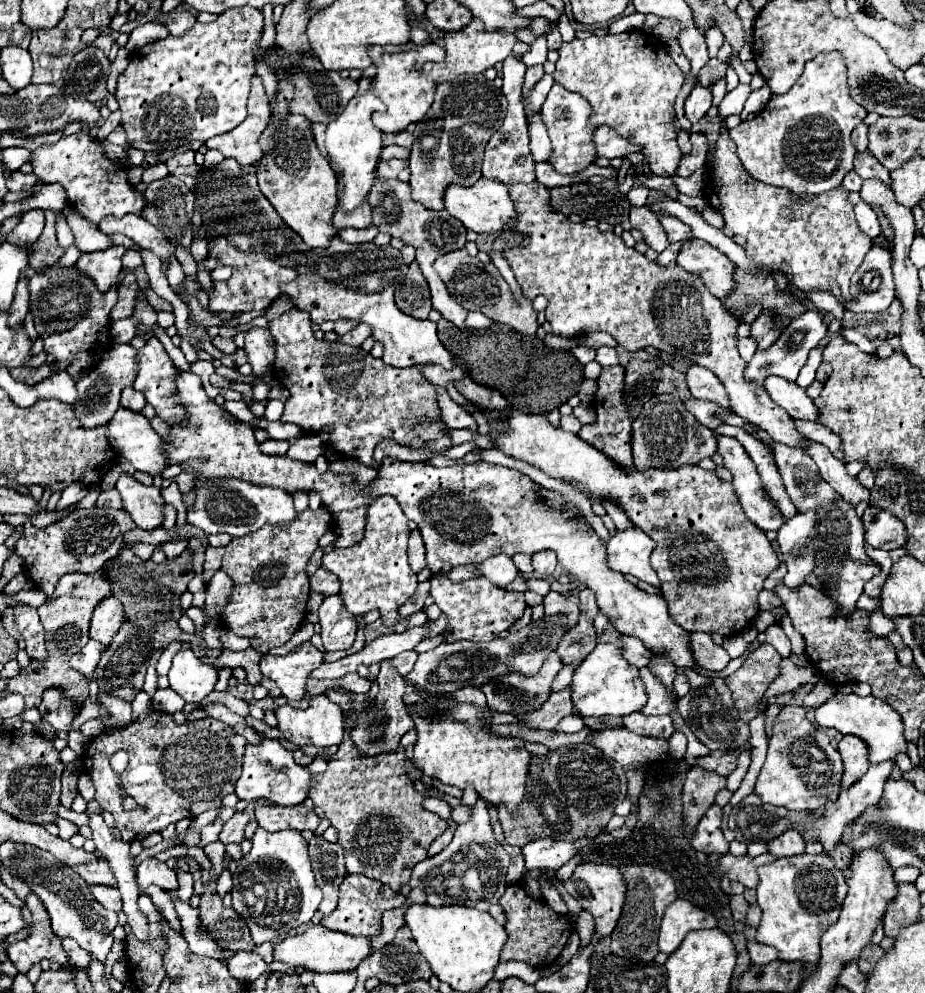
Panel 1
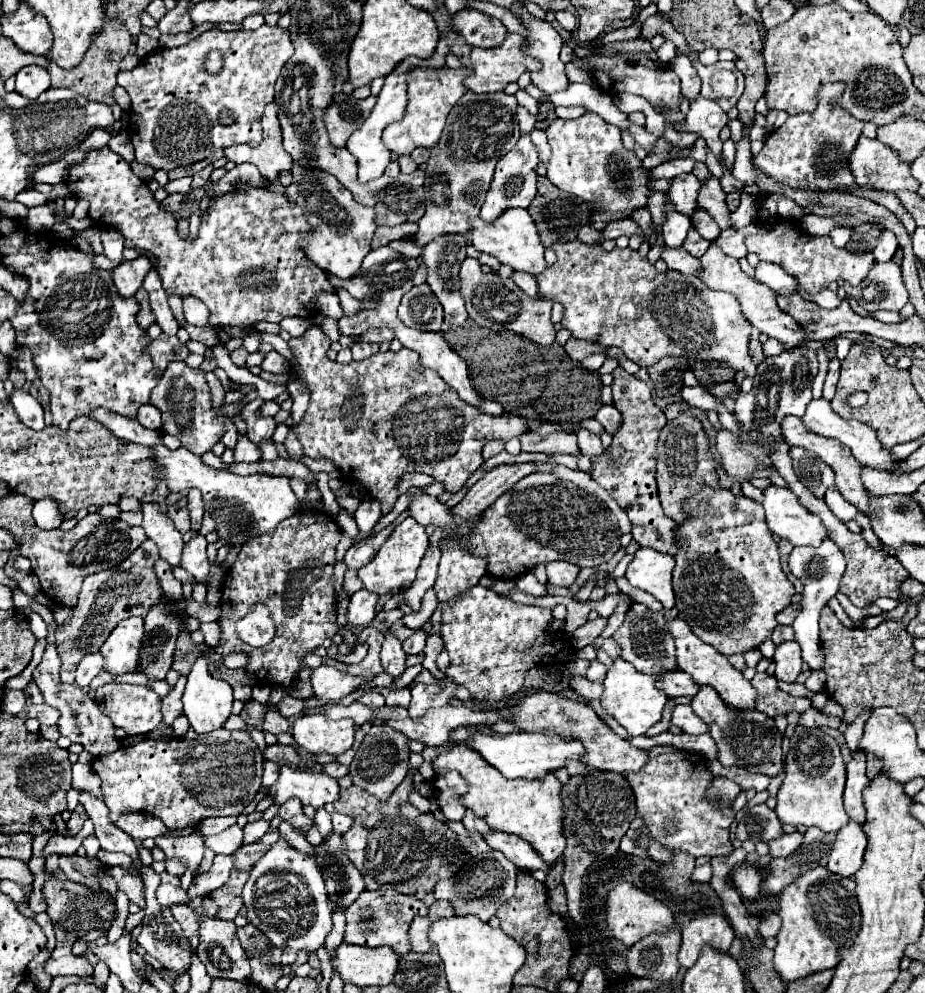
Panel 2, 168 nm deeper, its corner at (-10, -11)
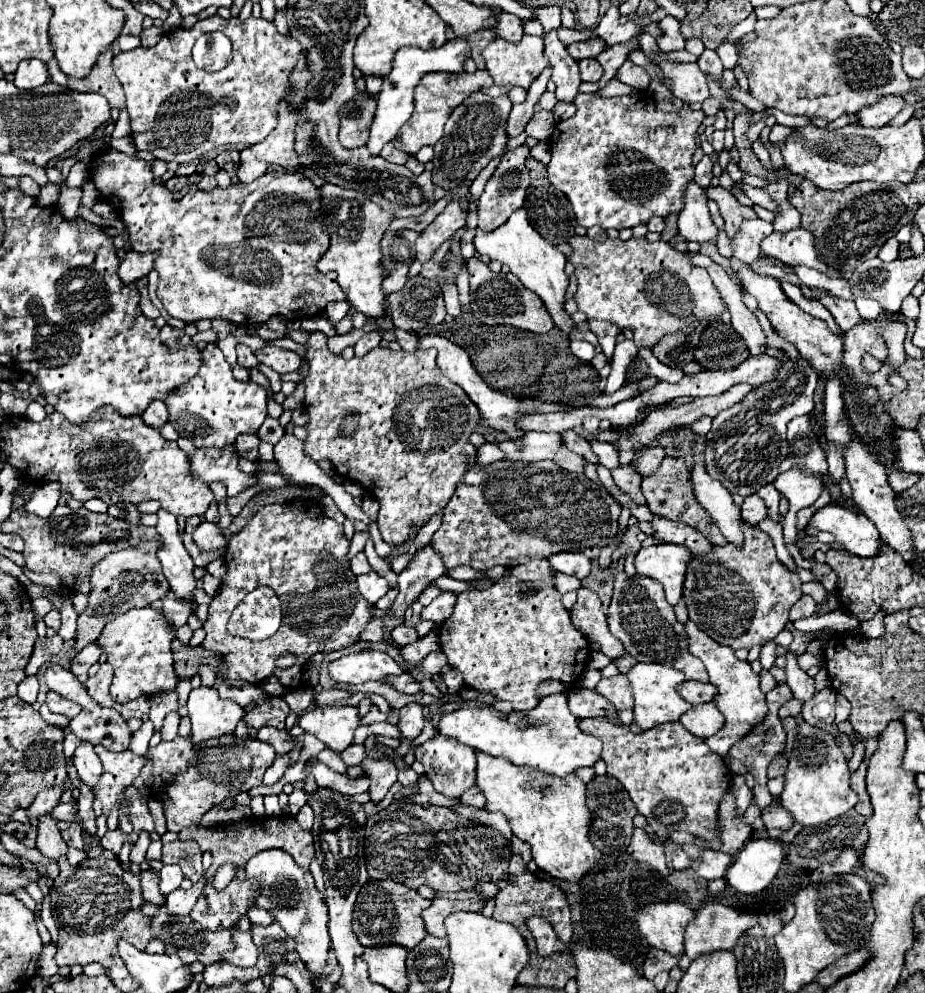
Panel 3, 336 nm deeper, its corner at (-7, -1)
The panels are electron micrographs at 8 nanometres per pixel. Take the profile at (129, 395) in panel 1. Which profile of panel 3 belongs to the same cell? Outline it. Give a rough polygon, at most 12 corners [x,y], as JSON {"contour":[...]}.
{"contour":[[154,399],[142,413],[146,425],[156,427],[168,421],[164,401]]}

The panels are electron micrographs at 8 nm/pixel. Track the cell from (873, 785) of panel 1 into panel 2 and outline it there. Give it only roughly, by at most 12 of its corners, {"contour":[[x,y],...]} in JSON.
{"contour":[[855,821],[839,829],[827,869],[855,875],[867,837]]}

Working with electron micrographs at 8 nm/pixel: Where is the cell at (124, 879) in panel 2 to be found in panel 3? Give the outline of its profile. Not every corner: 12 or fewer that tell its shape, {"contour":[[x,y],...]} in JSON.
{"contour":[[142,871],[142,895],[146,901],[158,905],[166,897],[158,891],[158,873]]}

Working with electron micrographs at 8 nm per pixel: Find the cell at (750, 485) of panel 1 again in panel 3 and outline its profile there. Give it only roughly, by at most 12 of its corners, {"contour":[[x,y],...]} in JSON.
{"contour":[[834,503],[816,509],[806,527],[872,557],[880,535],[868,517]]}

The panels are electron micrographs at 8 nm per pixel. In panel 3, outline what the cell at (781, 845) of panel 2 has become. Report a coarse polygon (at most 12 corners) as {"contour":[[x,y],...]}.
{"contour":[[780,803],[762,813],[766,829],[788,831],[794,825]]}

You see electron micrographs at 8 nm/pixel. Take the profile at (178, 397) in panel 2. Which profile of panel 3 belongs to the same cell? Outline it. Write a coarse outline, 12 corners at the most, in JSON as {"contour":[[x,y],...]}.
{"contour":[[216,345],[164,403],[178,435],[220,449],[256,433],[266,391]]}

